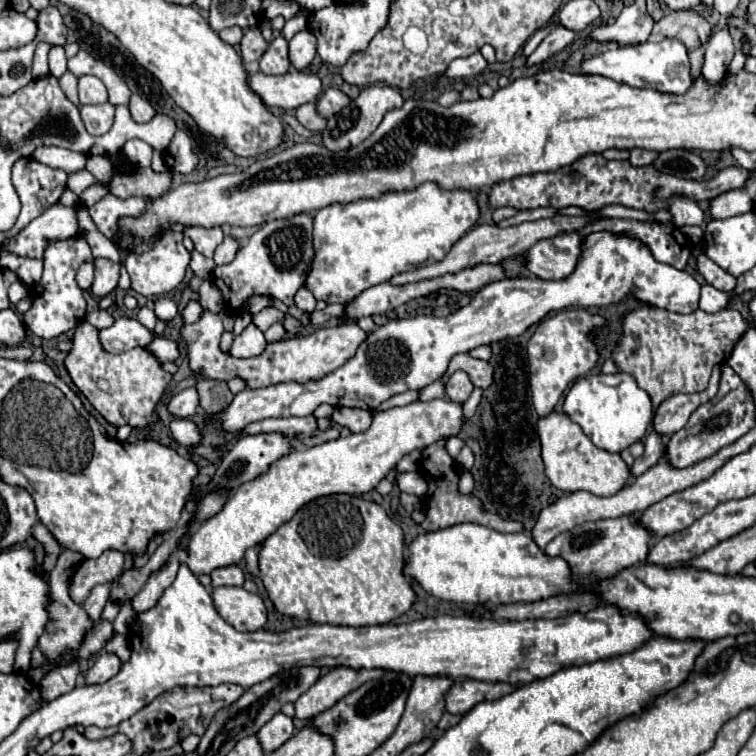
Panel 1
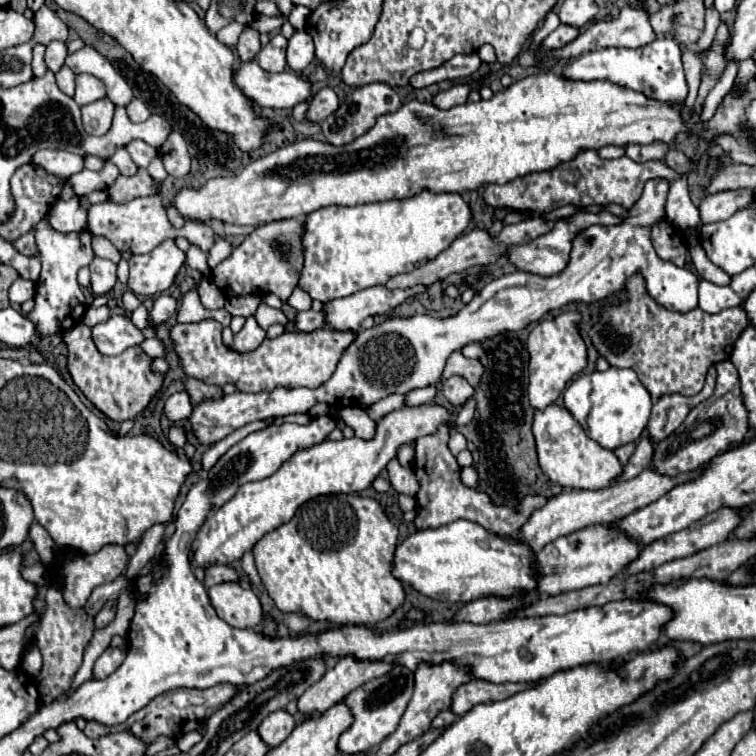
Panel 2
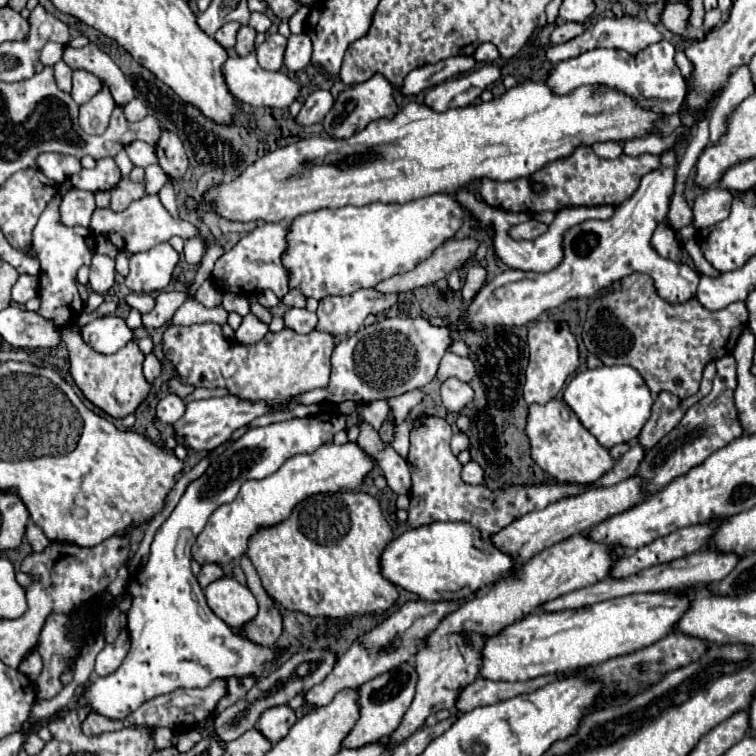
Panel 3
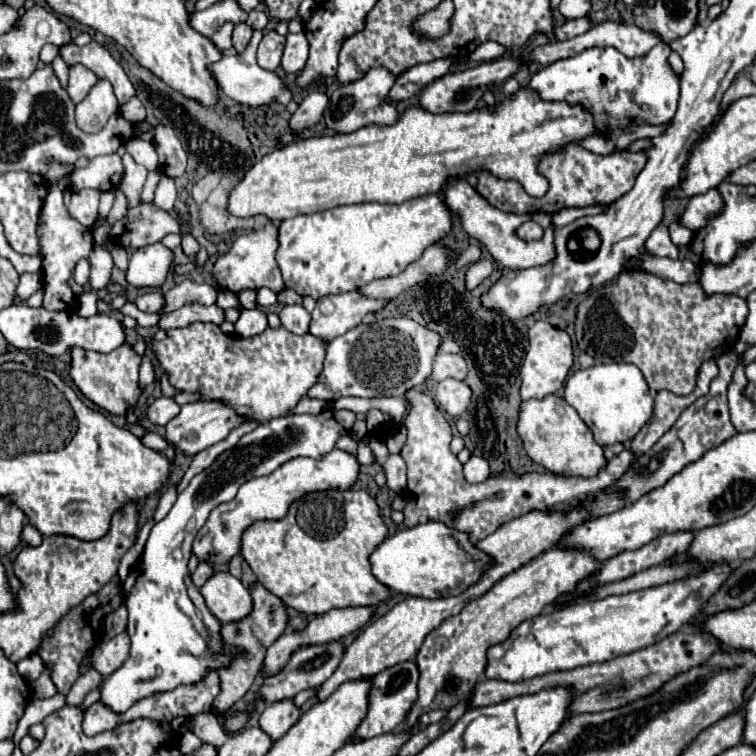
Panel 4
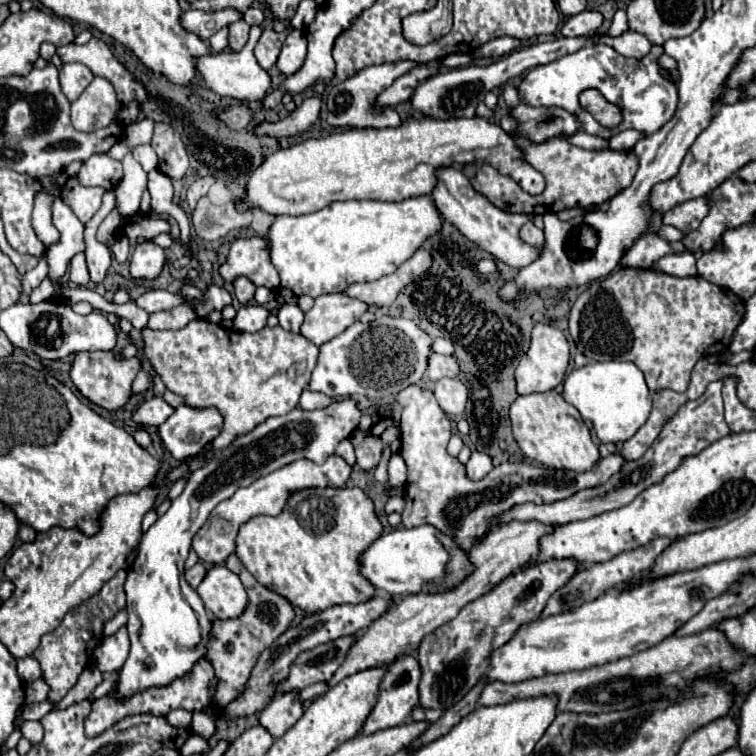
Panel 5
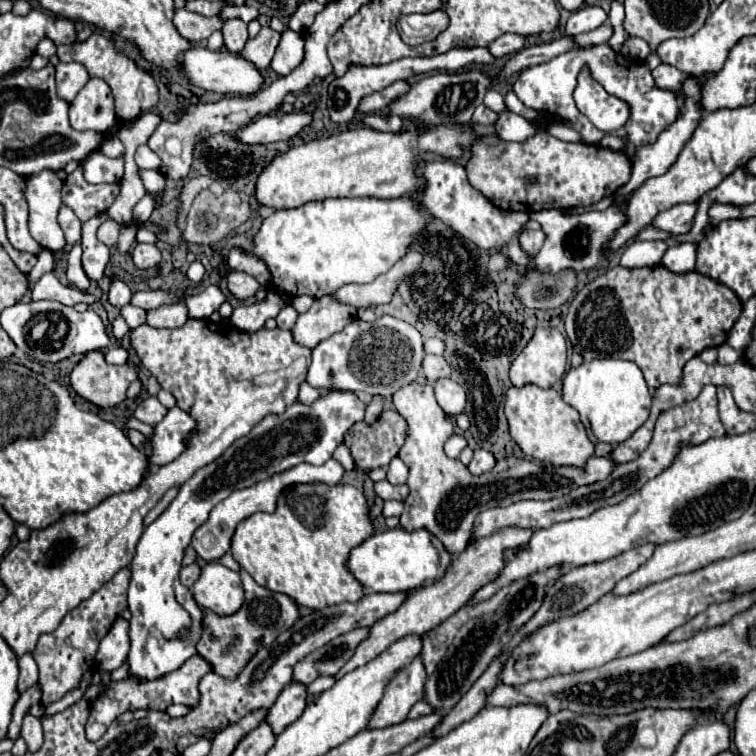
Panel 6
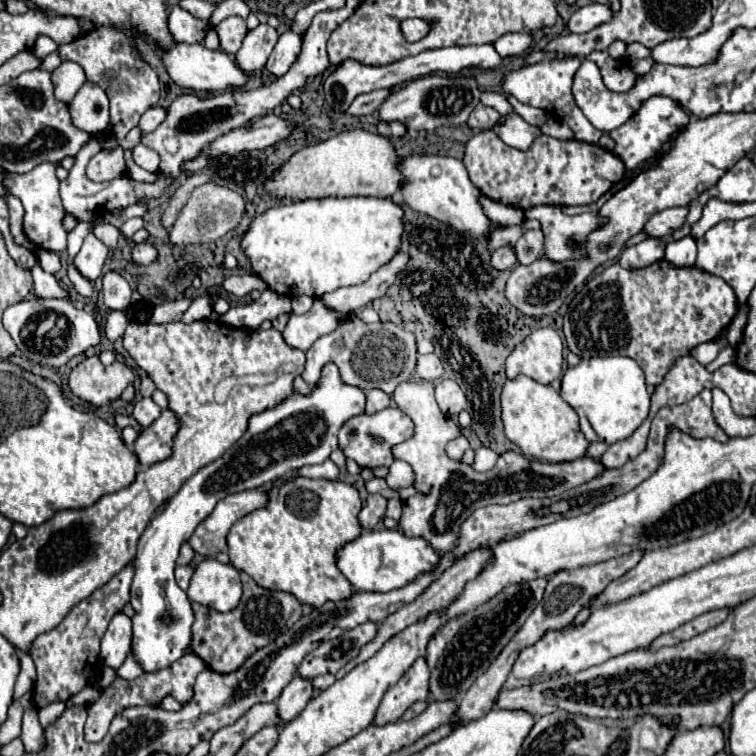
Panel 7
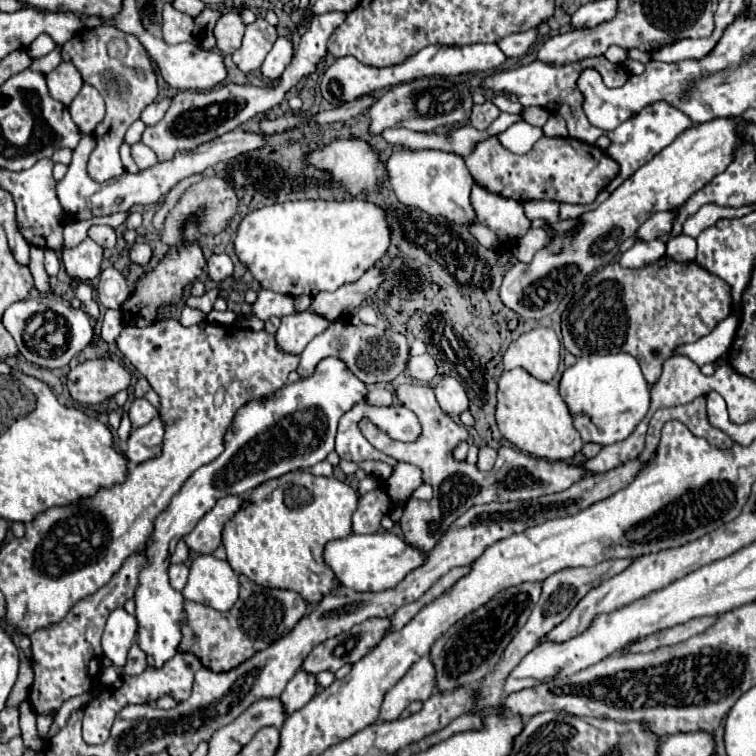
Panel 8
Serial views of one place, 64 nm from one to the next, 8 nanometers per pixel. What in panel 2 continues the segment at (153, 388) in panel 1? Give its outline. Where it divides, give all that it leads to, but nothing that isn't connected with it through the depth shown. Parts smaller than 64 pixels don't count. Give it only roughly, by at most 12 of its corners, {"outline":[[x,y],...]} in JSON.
{"outline":[[62,334],[74,384],[110,420],[136,418],[162,386],[139,345],[96,350]]}

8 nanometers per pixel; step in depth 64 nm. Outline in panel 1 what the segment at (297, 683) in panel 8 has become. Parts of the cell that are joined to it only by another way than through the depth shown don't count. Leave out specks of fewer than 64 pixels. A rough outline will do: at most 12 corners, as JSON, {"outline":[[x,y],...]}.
{"outline":[[278,712],[260,730],[264,752],[278,750],[294,734],[292,718]]}

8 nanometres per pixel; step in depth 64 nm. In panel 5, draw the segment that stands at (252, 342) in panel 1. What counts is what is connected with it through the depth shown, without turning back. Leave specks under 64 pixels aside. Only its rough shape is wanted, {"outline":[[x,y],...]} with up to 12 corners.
{"outline":[[260,304],[238,308],[234,330],[258,332],[270,310]]}

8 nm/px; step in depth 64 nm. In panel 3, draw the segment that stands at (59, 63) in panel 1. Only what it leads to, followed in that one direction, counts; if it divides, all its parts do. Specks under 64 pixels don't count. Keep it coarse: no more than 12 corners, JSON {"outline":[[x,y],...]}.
{"outline":[[48,42],[40,52],[44,66],[54,66],[62,60],[64,46]]}

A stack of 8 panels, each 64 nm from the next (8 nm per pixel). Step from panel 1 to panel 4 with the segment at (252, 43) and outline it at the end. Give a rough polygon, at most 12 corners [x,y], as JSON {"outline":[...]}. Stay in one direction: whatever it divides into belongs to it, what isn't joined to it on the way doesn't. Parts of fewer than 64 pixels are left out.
{"outline":[[244,22],[234,24],[232,44],[240,52],[252,38],[252,28]]}

